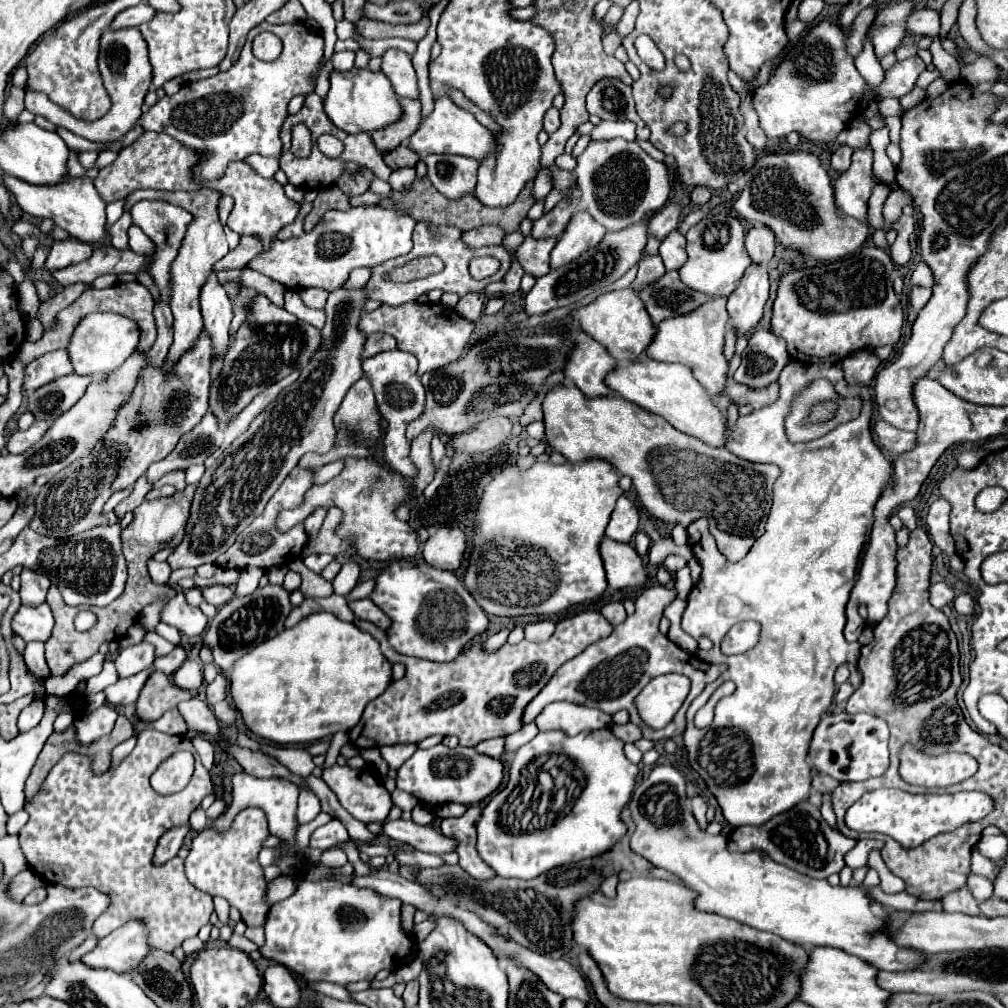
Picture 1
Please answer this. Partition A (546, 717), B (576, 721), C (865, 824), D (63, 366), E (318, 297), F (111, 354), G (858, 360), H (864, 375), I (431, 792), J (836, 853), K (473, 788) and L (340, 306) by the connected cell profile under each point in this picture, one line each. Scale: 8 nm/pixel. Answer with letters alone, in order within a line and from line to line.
A B
C
D
E
F
G H
I K
J
L

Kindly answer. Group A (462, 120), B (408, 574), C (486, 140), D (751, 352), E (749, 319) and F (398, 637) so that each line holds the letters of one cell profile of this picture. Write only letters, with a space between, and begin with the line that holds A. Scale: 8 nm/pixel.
A C
B F
D
E

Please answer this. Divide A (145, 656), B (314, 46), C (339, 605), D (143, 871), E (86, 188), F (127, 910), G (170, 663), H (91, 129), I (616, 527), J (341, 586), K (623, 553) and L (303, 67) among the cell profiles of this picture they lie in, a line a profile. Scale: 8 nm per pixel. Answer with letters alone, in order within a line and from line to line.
A
B L
C
D F
E
G
H
I
J
K

